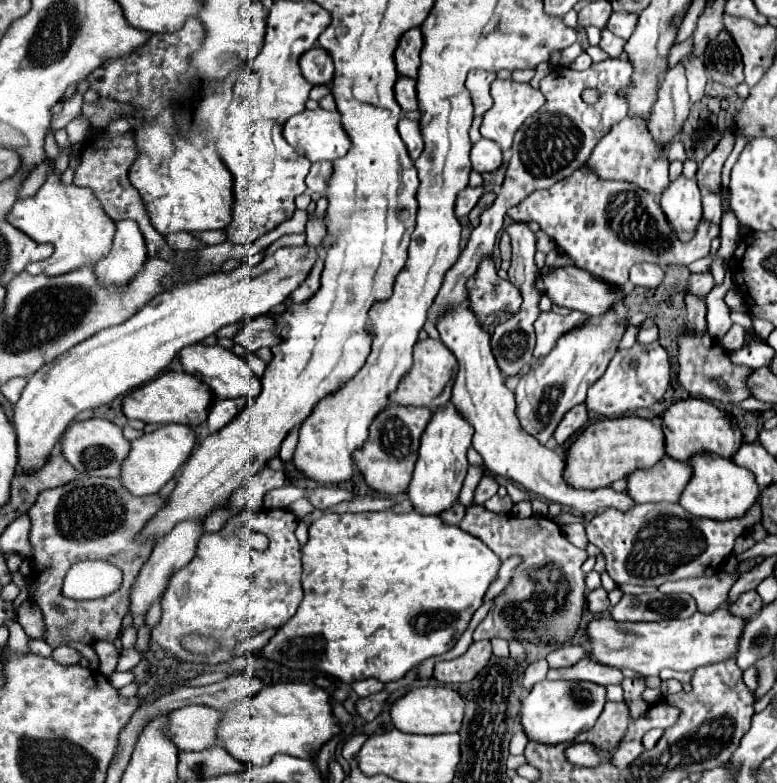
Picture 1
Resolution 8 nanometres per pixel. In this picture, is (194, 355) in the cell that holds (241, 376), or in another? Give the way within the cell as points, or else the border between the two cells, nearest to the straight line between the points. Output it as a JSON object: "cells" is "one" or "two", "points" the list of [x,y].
{"cells":"one","points":[[226,374],[210,368]]}

